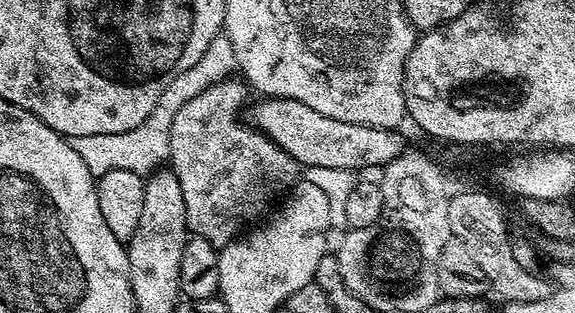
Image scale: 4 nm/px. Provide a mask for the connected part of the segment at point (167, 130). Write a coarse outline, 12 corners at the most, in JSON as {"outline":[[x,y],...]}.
{"outline":[[224,33],[167,85],[143,125],[71,137],[95,177],[148,177],[169,162],[171,125],[236,71]]}

